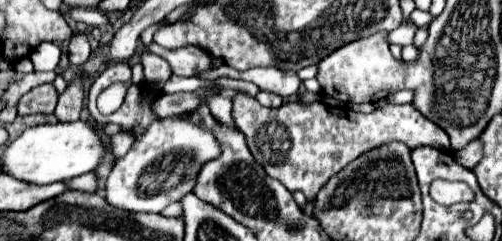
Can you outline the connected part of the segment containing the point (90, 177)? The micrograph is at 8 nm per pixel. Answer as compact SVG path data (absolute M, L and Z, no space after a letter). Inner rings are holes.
M85 173L79 175L71 181L67 181L69 189L77 189L77 191L87 191L87 193L95 193L97 191L97 175L95 173Z

